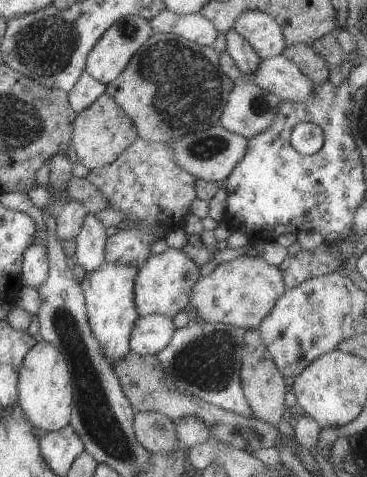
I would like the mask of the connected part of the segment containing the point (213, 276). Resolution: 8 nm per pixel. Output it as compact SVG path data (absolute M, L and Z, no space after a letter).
M240 255L234 261L212 267L206 276L194 283L186 313L191 320L198 317L205 322L217 322L238 328L258 328L260 321L270 313L274 303L285 293L282 273L277 266L268 265L262 257Z

